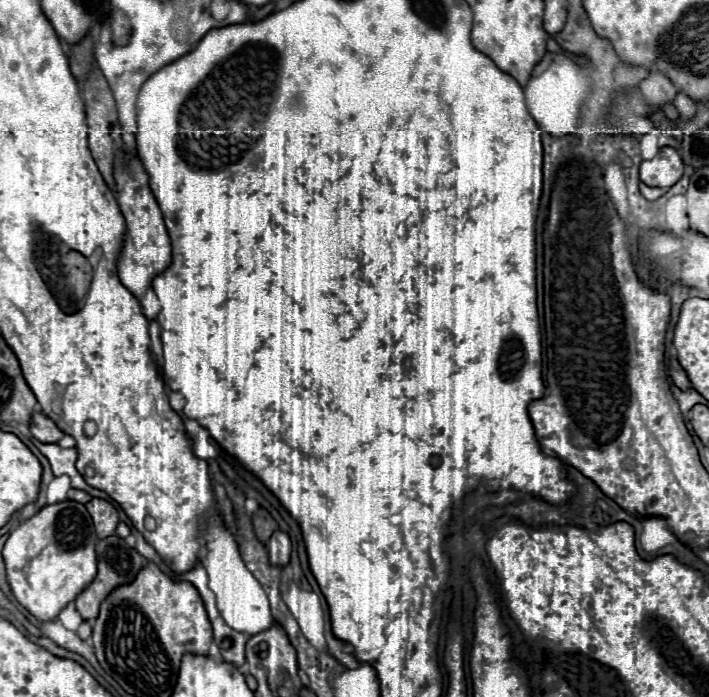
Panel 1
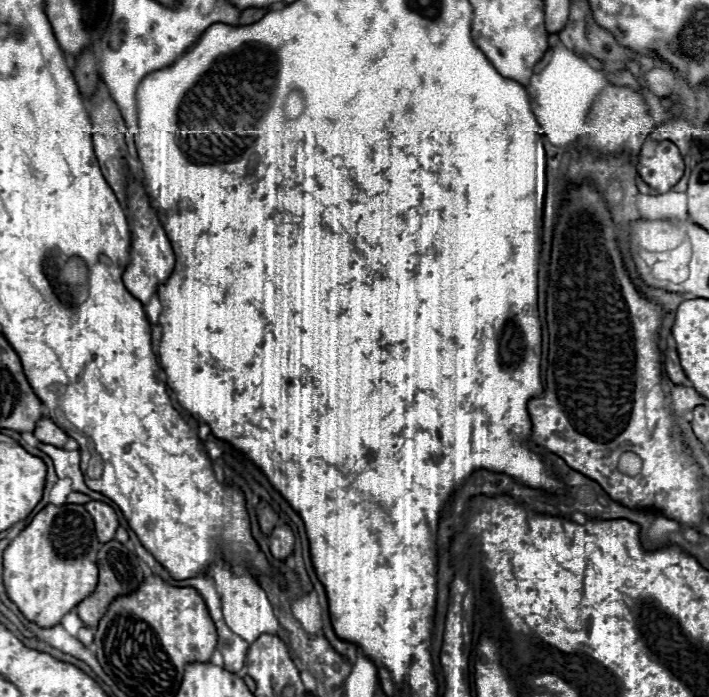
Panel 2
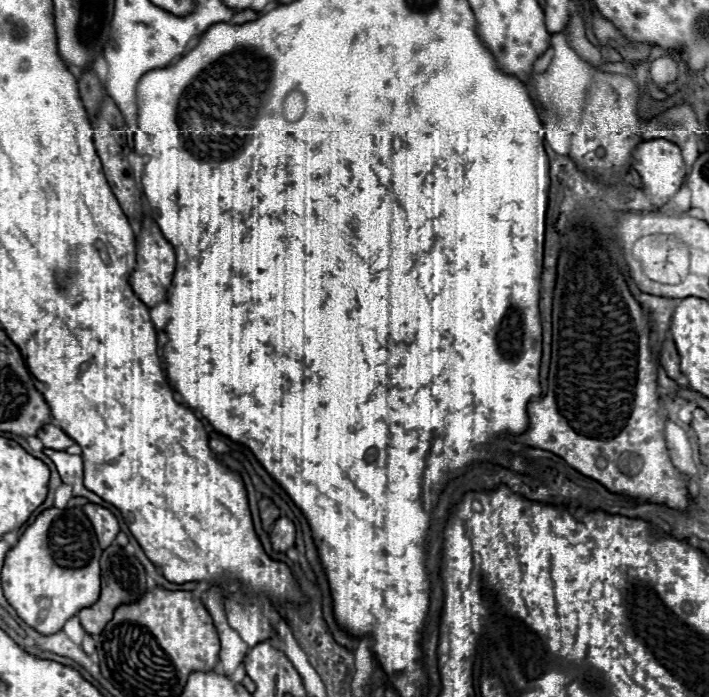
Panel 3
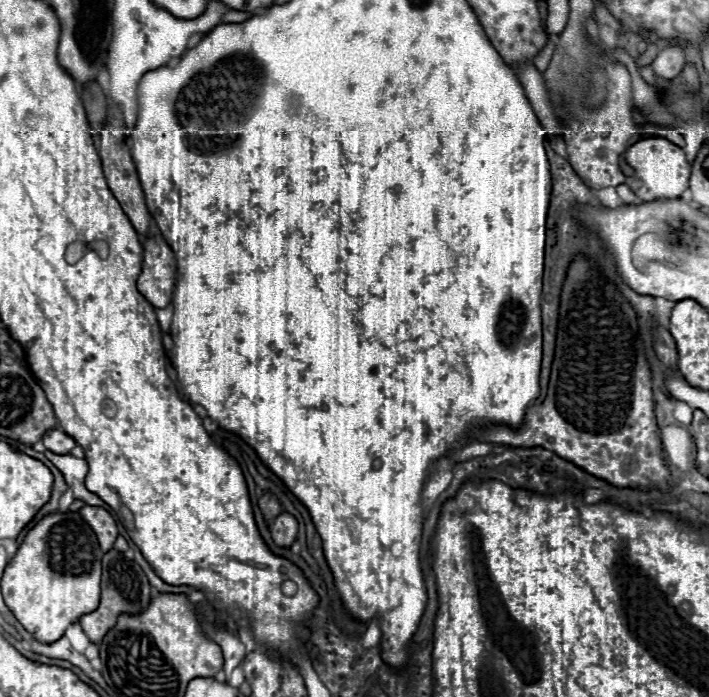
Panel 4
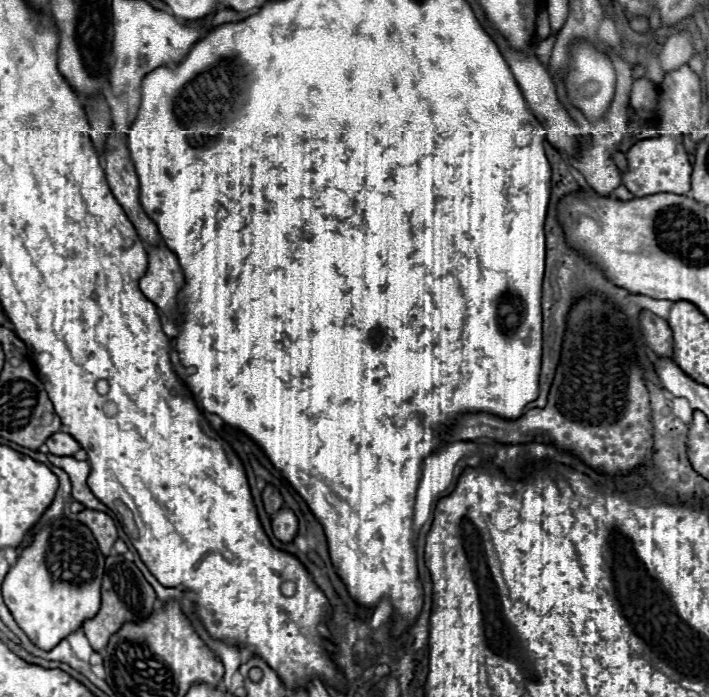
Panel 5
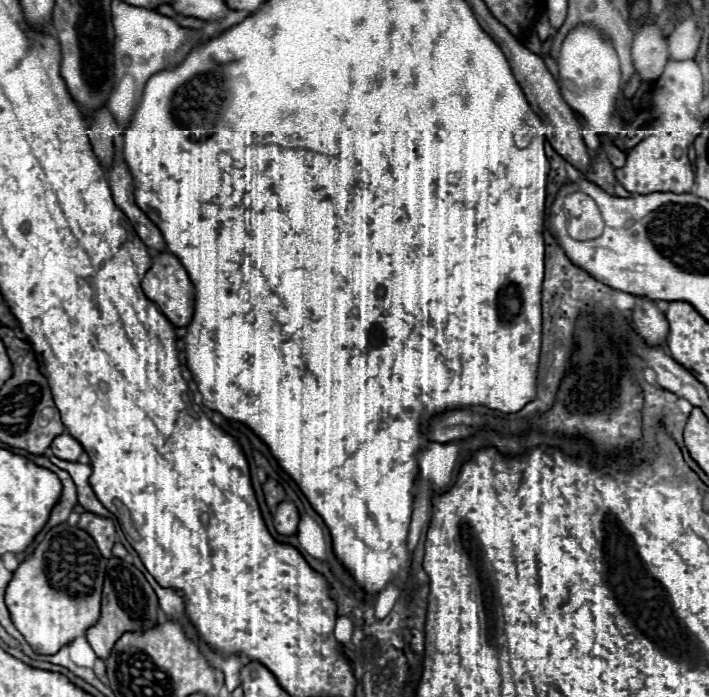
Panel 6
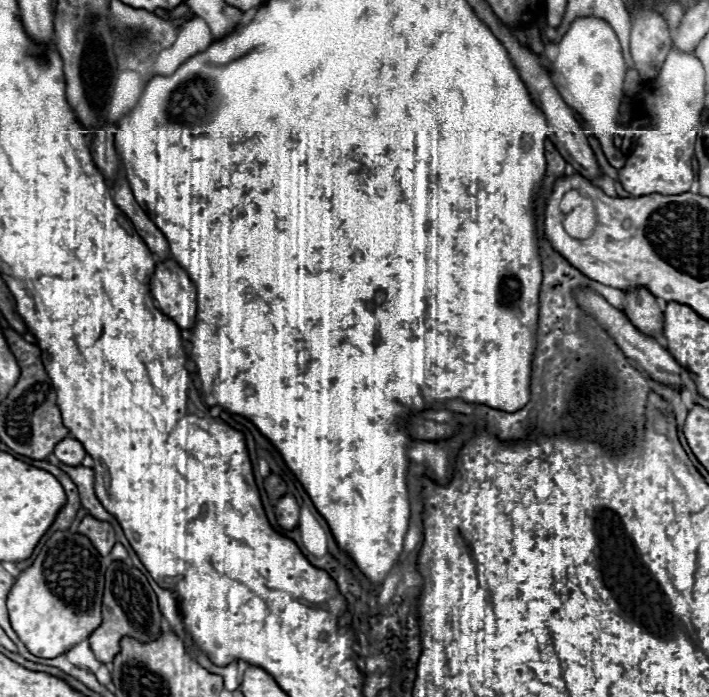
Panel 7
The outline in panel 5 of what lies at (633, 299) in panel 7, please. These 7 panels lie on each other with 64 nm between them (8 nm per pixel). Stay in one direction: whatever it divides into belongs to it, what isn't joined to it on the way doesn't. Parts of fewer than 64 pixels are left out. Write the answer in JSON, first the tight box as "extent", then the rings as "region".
{"extent":[640,312,672,358],"region":[[[652,312],[640,314],[640,324],[644,328],[644,336],[648,346],[660,356],[660,358],[672,358],[672,332],[668,328],[668,322],[658,318]]]}

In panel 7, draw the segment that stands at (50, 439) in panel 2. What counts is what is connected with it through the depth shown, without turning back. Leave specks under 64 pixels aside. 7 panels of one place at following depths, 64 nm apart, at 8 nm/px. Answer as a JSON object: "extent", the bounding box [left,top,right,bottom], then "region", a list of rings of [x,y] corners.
{"extent":[54,436,86,466],"region":[[[66,436],[66,440],[60,440],[56,446],[54,446],[54,456],[68,464],[68,466],[80,466],[82,458],[86,456],[86,450],[82,448],[82,444],[70,436]]]}

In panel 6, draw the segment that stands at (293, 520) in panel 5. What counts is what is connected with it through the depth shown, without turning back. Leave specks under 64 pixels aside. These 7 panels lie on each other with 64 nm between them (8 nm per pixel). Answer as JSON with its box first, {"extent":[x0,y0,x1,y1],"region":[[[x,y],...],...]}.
{"extent":[274,502,298,536],"region":[[[282,502],[274,514],[274,528],[280,536],[292,536],[298,528],[298,510],[292,502]]]}

